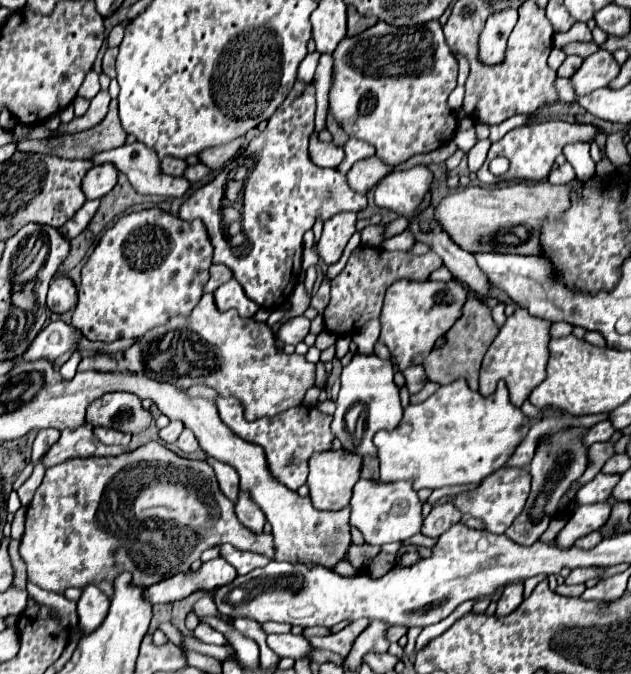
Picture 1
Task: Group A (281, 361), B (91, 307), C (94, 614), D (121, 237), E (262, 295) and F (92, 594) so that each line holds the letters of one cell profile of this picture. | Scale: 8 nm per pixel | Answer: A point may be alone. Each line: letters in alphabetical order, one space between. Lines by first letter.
A
B D
C F
E

